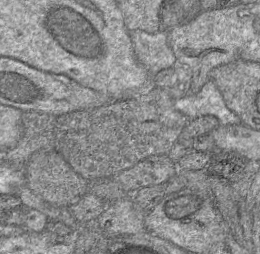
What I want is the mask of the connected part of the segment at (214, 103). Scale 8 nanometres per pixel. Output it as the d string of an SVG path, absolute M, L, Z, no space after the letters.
M208 80L198 93L174 100L174 107L188 119L210 115L216 117L221 126L242 124L240 118L226 106L212 80Z

